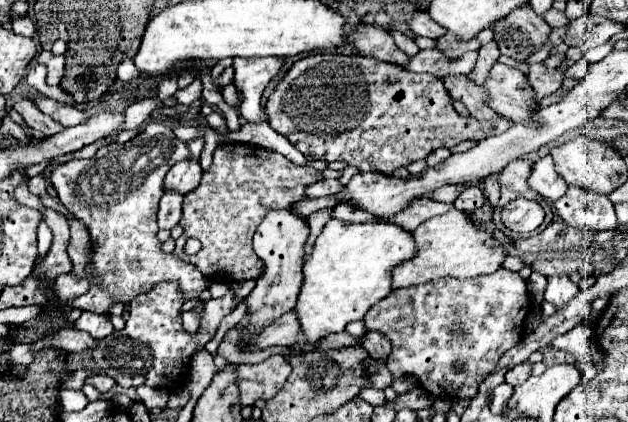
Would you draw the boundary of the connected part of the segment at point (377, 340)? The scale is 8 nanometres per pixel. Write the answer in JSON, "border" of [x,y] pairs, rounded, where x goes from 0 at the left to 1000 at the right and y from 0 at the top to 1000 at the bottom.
{"border":[[[584,787],[578,825],[591,839],[594,853],[607,853],[607,858],[616,858],[616,848],[623,839],[619,806],[610,791],[604,791],[604,787]]]}

